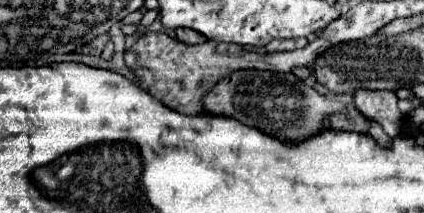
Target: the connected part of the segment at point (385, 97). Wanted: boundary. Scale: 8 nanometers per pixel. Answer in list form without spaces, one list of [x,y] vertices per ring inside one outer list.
[[[357,90],[353,94],[353,100],[359,112],[365,114],[369,120],[379,122],[391,138],[401,134],[401,122],[395,122],[395,106],[397,106],[395,92]]]

